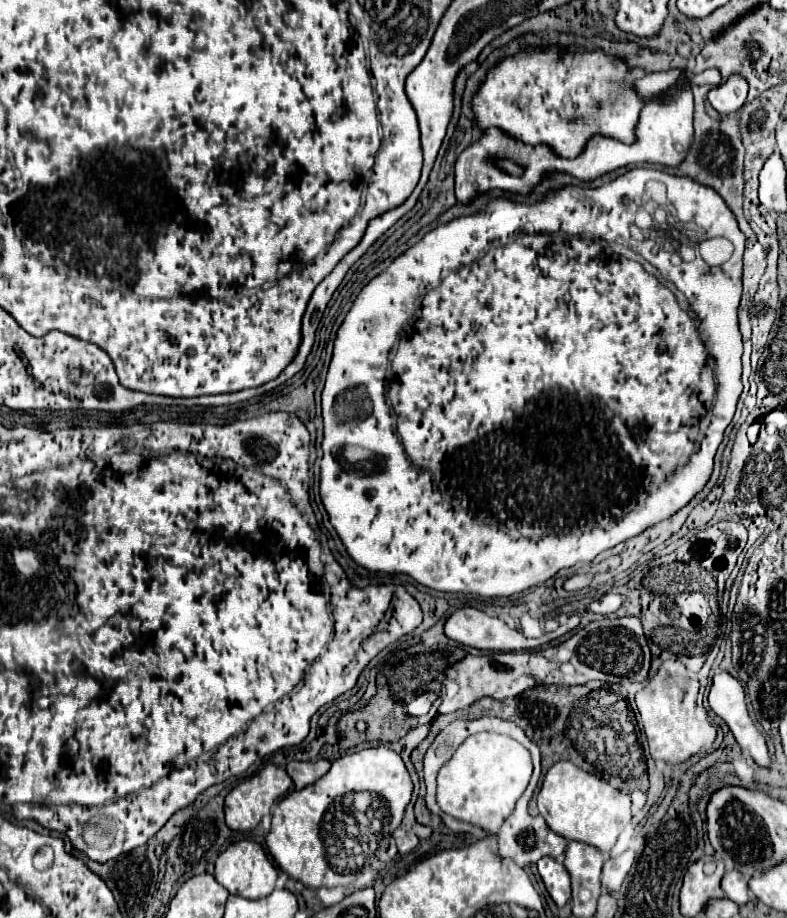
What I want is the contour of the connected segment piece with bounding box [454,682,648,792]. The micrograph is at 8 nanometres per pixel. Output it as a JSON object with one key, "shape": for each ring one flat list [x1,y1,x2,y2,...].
{"shape":[[588,682,582,686,536,686,506,700,482,698,454,716,458,718,460,714,468,718,492,716,516,722,528,738,542,748,544,762,572,760,582,770,608,780,618,790,648,790,640,728,628,702,628,690,622,684]]}

